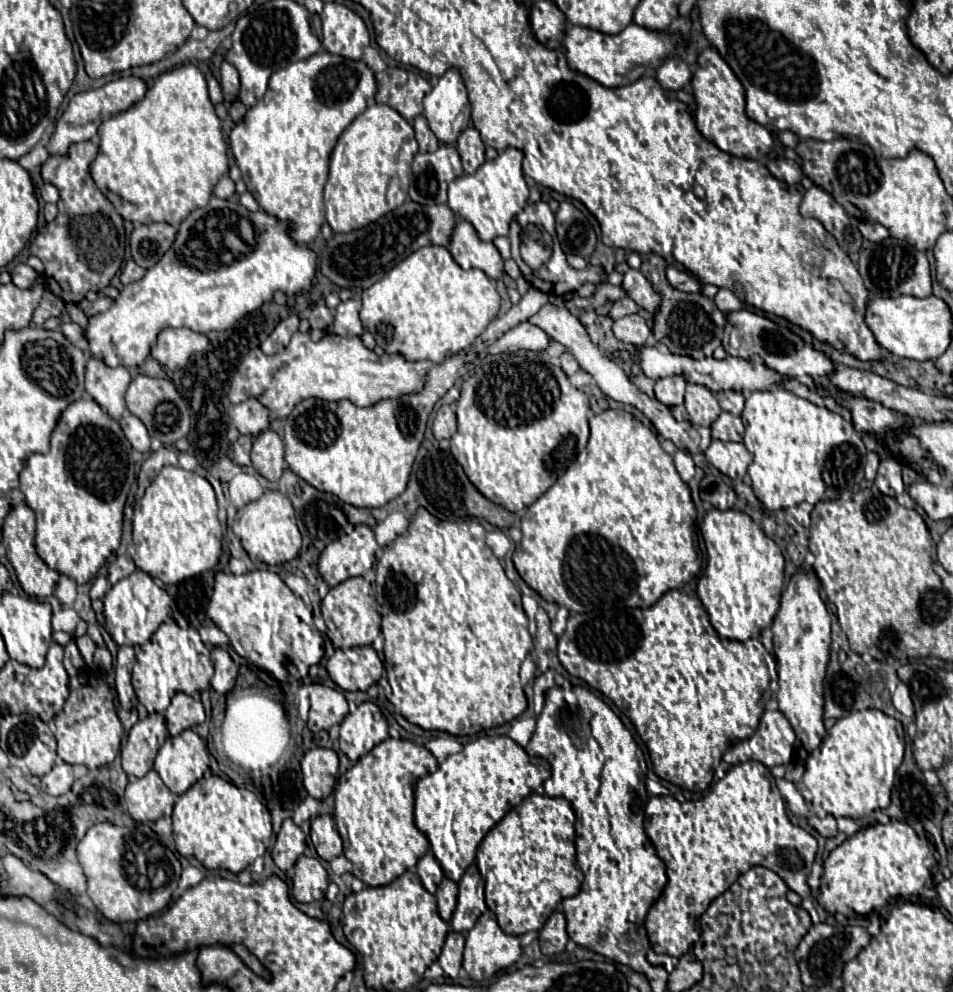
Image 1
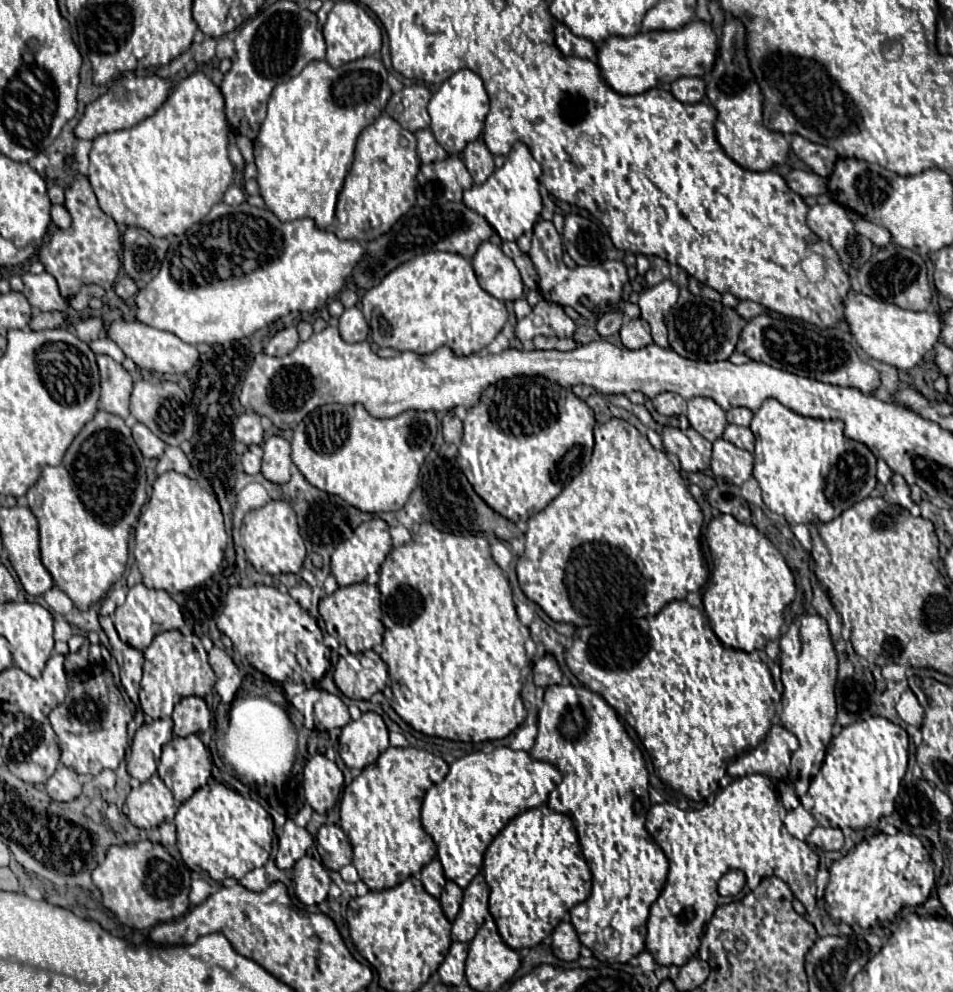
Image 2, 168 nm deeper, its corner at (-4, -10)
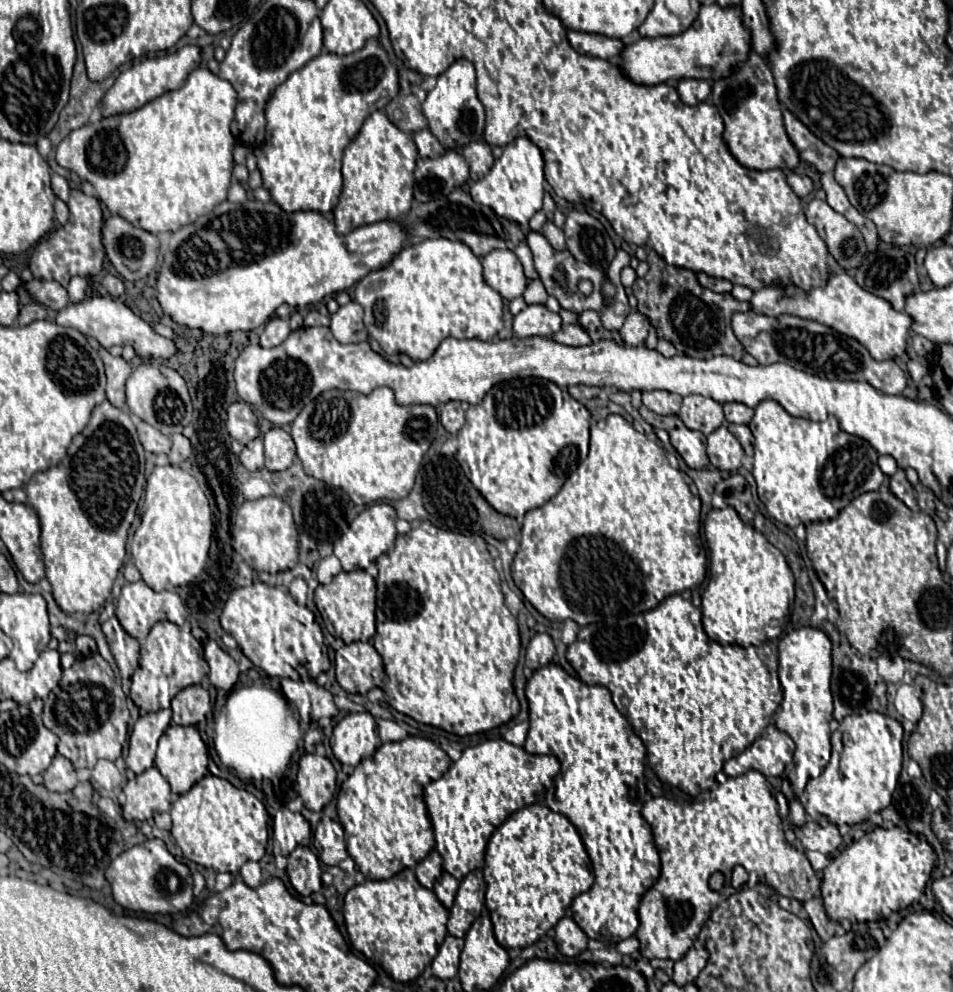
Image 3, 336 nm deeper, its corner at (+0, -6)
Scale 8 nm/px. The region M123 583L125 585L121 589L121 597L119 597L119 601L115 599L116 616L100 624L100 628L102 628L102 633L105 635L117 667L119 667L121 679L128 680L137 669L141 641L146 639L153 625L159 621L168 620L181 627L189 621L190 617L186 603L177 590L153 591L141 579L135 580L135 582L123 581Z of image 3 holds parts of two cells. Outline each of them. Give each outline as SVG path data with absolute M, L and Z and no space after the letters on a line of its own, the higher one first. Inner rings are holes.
M141 579L135 580L135 582L123 581L123 583L125 585L121 589L121 597L119 597L119 601L115 599L115 613L121 627L135 639L145 640L149 630L159 621L168 620L176 623L179 627L189 621L188 608L177 590L153 591Z
M116 616L100 624L100 628L119 667L121 679L130 679L139 663L141 641L129 635L121 627Z

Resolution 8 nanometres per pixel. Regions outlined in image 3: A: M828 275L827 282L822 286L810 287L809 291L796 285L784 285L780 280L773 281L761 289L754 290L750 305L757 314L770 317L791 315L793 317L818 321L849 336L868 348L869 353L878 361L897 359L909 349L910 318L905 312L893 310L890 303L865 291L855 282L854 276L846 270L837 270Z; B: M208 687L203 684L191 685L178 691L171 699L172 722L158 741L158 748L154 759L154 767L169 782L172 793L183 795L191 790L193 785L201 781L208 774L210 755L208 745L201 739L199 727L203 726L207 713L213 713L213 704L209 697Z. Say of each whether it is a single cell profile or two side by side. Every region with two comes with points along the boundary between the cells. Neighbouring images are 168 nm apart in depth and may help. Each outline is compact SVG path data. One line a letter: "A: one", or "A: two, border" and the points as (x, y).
A: one
B: two, border (171, 723), (192, 724), (198, 727)

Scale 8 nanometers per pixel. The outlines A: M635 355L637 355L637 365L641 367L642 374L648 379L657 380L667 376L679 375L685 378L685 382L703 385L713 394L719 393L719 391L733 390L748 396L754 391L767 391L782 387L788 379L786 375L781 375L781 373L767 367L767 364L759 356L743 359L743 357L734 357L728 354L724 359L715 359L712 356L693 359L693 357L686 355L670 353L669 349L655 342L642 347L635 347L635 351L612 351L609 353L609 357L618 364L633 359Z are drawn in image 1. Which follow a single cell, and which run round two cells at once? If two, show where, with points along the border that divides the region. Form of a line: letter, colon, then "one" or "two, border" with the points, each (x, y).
A: one

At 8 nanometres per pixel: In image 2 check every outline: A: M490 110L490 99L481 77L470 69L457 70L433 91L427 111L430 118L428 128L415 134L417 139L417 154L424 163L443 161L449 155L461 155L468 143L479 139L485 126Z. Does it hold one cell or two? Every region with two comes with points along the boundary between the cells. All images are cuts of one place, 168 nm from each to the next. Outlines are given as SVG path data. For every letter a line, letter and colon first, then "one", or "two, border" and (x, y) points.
A: two, border (428, 128), (436, 140), (446, 153)

